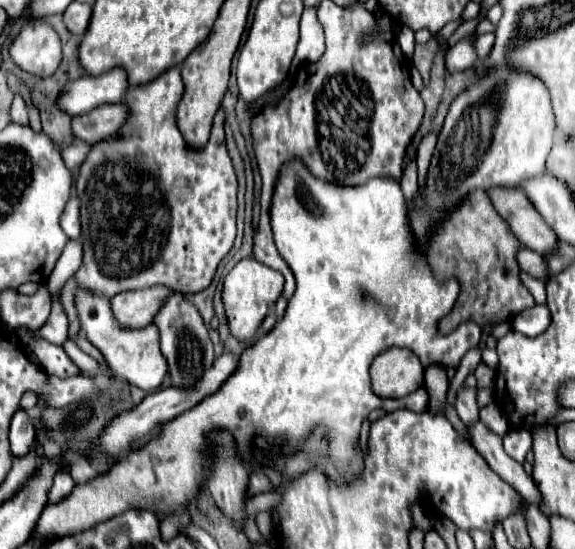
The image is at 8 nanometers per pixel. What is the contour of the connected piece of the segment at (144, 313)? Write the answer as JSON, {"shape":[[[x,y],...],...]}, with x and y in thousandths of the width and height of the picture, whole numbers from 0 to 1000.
{"shape":[[[264,521],[250,528],[226,528],[209,532],[195,543],[198,576],[212,594],[226,597],[247,597],[257,587],[268,583],[275,565],[285,557],[285,550],[303,536],[292,521]]]}

